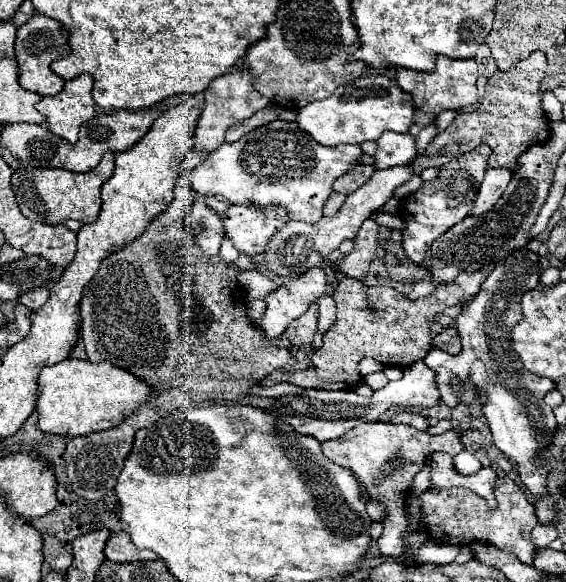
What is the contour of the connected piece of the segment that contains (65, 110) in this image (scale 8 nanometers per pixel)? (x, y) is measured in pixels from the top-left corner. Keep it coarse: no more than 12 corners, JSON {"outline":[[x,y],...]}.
{"outline":[[93,77],[65,81],[35,109],[69,143],[95,117]]}

